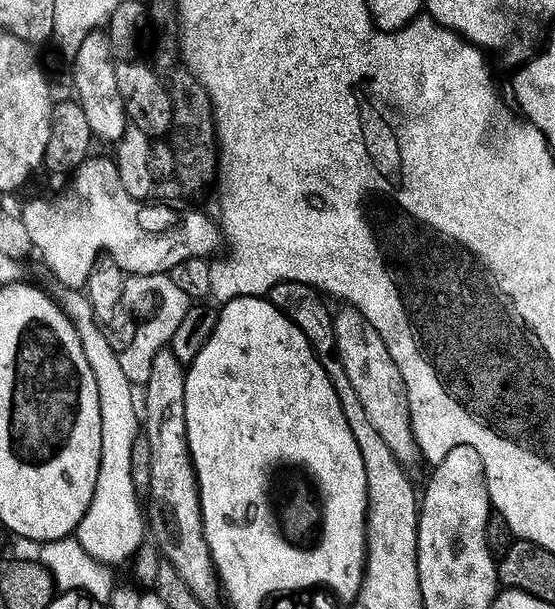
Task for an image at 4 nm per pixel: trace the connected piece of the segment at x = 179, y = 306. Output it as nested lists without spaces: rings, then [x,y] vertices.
[[[134,273],[125,280],[122,305],[125,310],[128,308],[136,330],[125,343],[124,350],[119,350],[120,367],[132,386],[143,387],[150,379],[150,363],[154,363],[154,355],[169,348],[171,336],[190,308],[190,298],[168,273]]]

